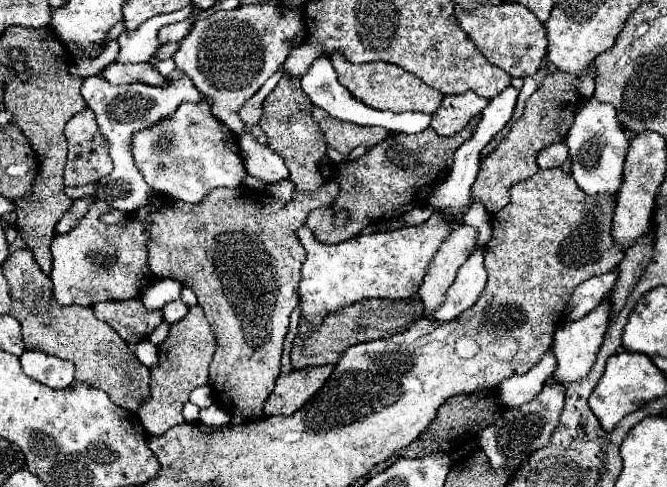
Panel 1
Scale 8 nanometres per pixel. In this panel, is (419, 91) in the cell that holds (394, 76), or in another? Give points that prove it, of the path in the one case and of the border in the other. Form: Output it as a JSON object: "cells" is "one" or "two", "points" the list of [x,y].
{"cells":"one","points":[[393,77],[405,85]]}

